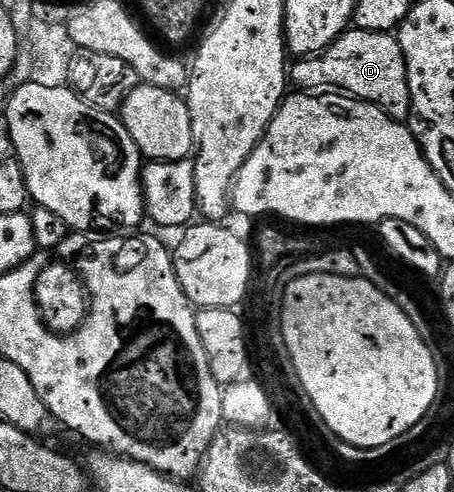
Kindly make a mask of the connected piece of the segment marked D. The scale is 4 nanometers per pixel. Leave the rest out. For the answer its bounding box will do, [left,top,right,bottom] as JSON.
[288,30,410,122]

